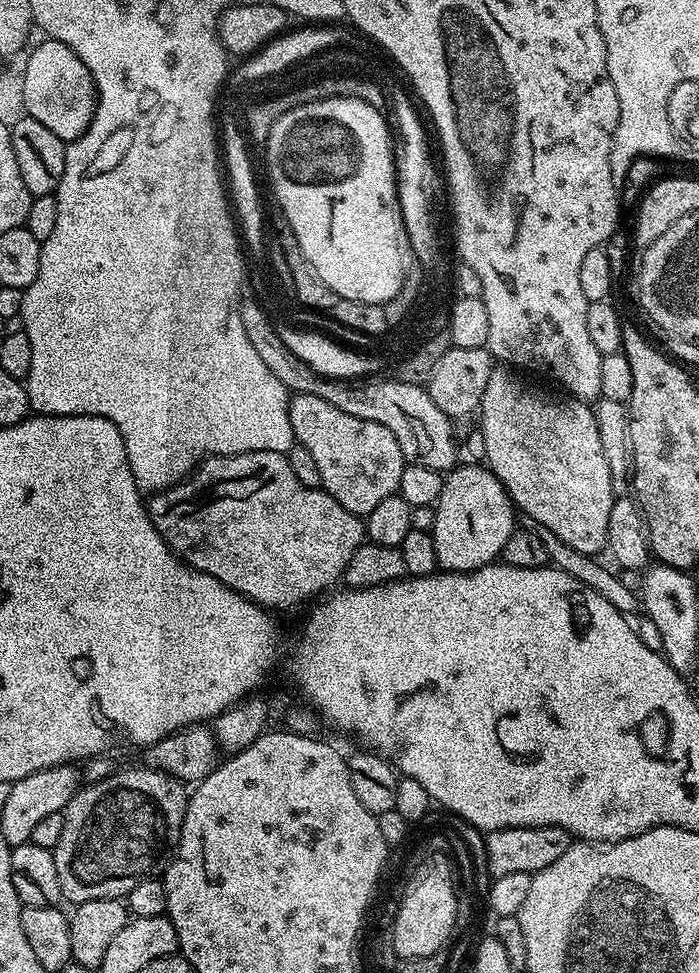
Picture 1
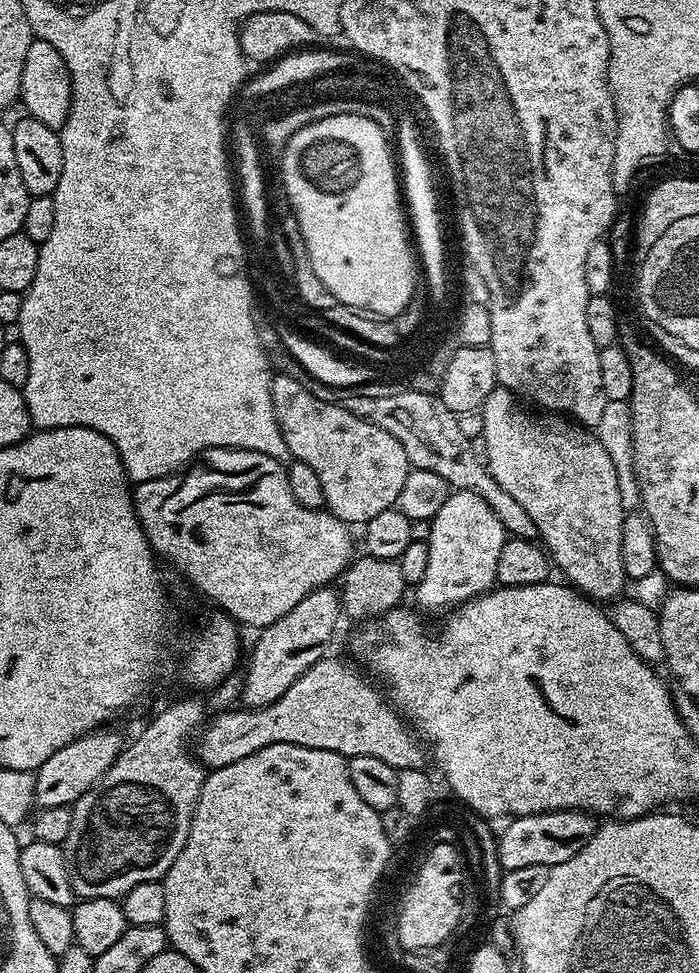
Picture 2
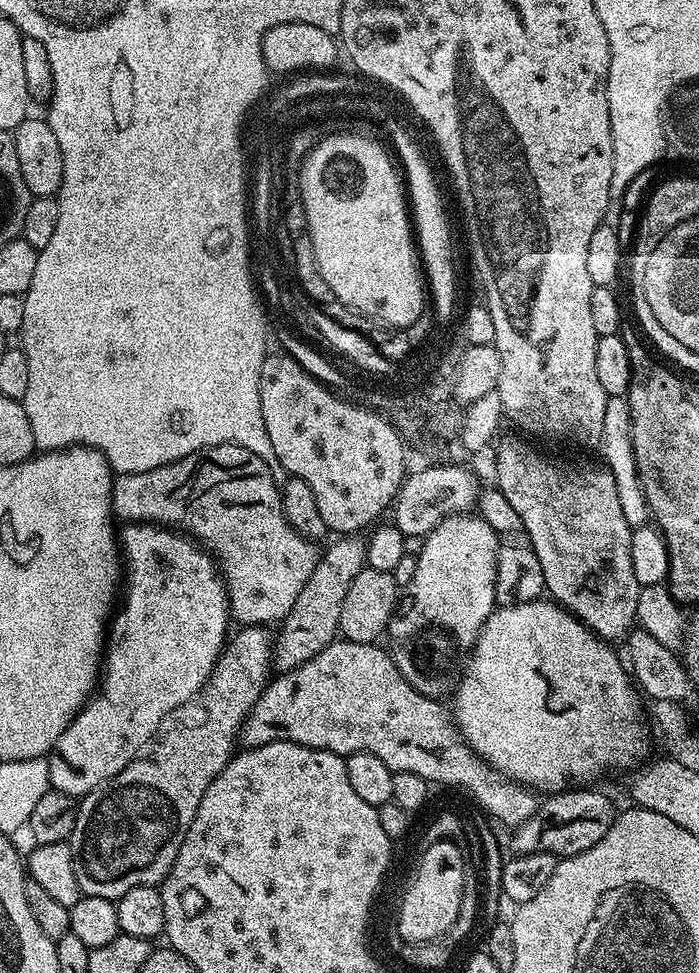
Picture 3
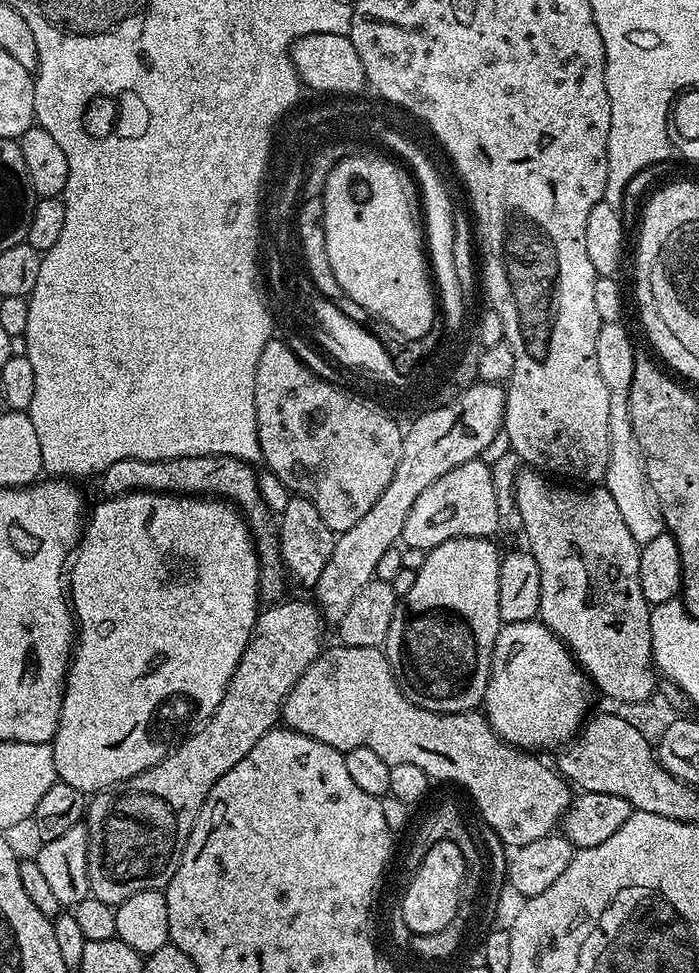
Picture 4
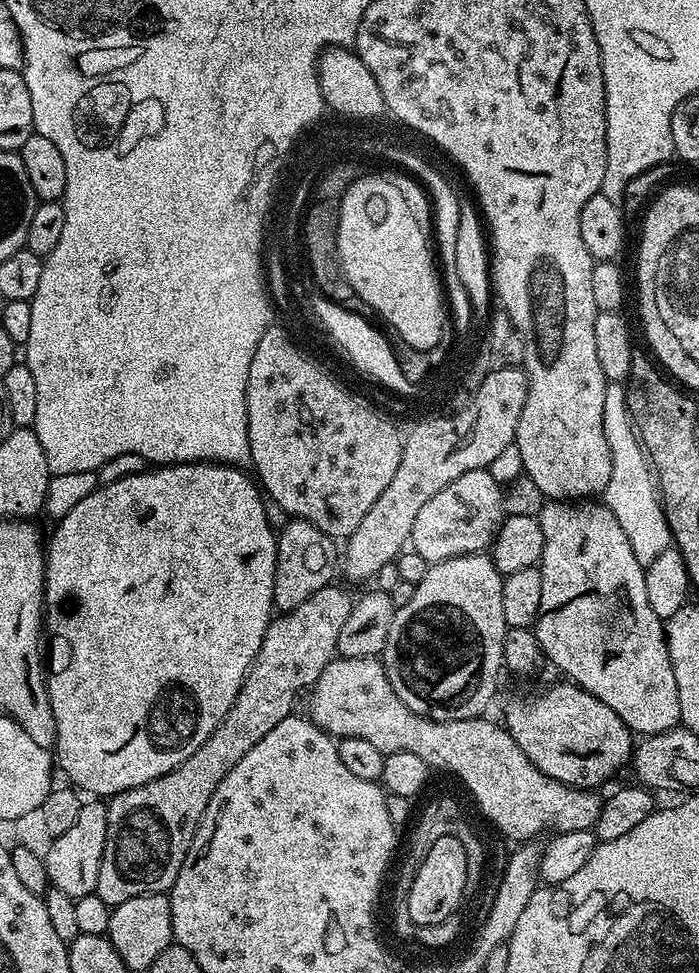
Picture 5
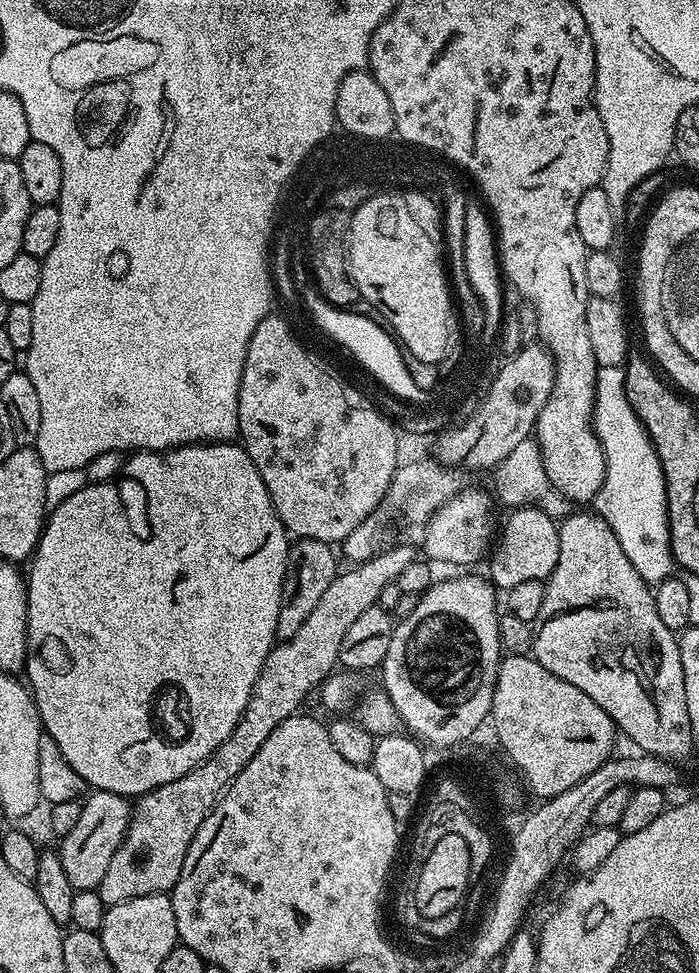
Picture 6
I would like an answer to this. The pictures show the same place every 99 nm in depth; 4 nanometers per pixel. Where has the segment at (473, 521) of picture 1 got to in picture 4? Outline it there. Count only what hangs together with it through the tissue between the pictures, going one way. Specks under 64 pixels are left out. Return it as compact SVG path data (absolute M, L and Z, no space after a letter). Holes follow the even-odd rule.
M458 537L442 542L437 548L429 551L426 563L416 572L414 587L410 594L406 594L397 603L396 613L390 622L390 630L386 634L382 645L382 651L390 662L390 670L394 678L400 683L400 688L416 703L426 710L435 712L471 712L479 709L484 702L484 691L488 685L488 679L492 676L492 651L496 645L496 639L502 627L502 621L498 614L498 570L500 569L501 549L492 545L493 541L482 537Z

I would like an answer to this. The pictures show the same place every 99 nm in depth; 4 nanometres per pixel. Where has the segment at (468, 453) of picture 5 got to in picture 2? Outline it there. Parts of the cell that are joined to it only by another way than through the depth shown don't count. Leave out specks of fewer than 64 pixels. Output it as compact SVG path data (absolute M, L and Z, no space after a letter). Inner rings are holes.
M325 586L306 594L294 610L282 614L278 622L259 629L252 657L248 660L248 673L243 673L239 703L244 708L261 708L276 702L314 666L314 662L325 659L328 643L336 632L336 623L342 620L340 597L331 587Z

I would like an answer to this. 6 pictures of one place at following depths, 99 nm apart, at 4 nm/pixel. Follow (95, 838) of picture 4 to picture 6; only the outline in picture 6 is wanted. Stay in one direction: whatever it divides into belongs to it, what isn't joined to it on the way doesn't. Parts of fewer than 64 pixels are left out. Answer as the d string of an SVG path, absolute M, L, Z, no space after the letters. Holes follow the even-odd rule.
M396 544L393 548L387 548L377 552L369 560L348 566L345 572L343 569L336 575L330 582L330 586L326 586L326 594L318 598L318 606L314 606L314 614L310 614L310 618L306 618L306 622L298 626L298 632L288 640L280 640L272 647L266 662L262 662L258 682L254 682L252 697L238 726L234 726L230 738L226 738L226 742L218 746L216 753L206 758L194 770L190 770L190 774L182 774L182 778L174 782L166 782L166 786L158 786L135 801L124 840L118 846L118 850L114 850L114 858L110 858L110 866L106 869L106 875L102 877L98 889L105 906L126 902L130 898L138 898L155 892L171 893L173 886L178 882L178 874L182 874L182 862L186 858L186 850L194 834L198 834L198 826L202 826L202 822L211 814L212 807L223 796L228 785L232 783L232 779L243 770L246 762L250 762L250 758L254 758L254 754L258 754L262 742L270 738L271 732L286 718L297 715L301 711L300 703L311 692L313 695L314 690L319 689L320 685L332 675L340 659L342 638L346 638L346 630L350 630L351 624L363 612L377 607L382 594L382 586L386 586L386 582L394 582L398 574L402 574L402 570L406 570L406 566L410 566L410 562L418 556L418 552L415 552L408 544Z

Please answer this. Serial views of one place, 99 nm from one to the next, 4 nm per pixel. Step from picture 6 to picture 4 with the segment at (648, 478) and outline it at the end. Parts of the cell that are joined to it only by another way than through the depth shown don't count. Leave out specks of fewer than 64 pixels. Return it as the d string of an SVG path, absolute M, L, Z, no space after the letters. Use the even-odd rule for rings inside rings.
M614 392L610 398L610 462L606 487L614 498L614 503L618 505L630 534L634 534L637 544L642 546L650 542L650 538L658 538L658 534L666 531L658 494L654 494L646 478L644 459L640 456L640 447L630 426L627 392Z

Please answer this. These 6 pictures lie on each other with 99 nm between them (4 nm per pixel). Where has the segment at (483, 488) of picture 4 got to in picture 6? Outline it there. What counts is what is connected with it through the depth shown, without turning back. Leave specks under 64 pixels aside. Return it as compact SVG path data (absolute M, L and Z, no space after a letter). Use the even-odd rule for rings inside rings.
M464 488L457 492L424 526L425 557L436 564L450 562L454 566L468 566L482 556L484 558L489 553L496 532L492 504L494 505L493 497L482 490Z

